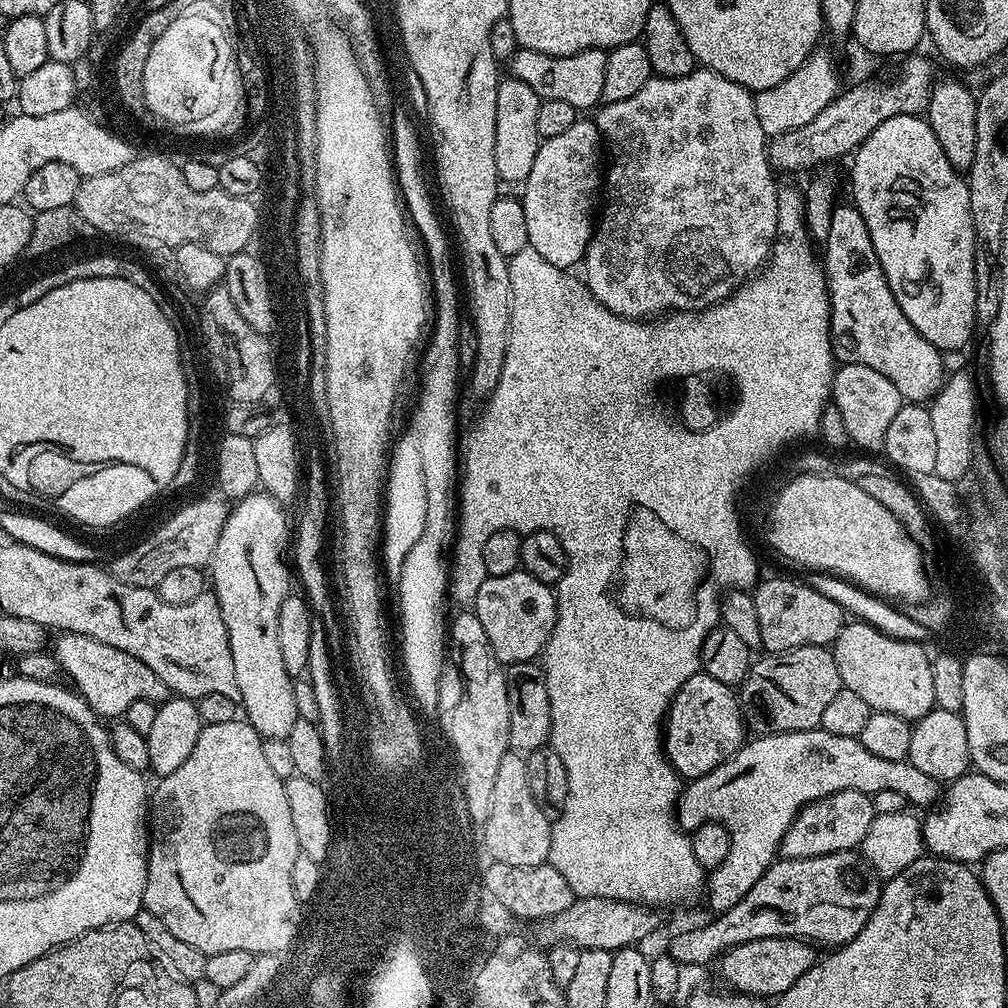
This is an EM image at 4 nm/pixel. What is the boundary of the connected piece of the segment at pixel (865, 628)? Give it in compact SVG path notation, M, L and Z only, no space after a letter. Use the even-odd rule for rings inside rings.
M863 622L845 623L835 644L831 645L838 662L841 685L859 694L873 712L889 712L913 722L921 720L936 707L932 660L923 643L902 641Z

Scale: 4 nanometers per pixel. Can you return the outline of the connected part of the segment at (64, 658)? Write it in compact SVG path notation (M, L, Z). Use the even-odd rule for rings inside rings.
M62 632L55 637L54 655L60 664L61 673L69 676L71 687L80 693L97 716L107 718L123 717L126 706L133 702L145 700L161 705L169 699L170 693L166 682L146 666L146 662L138 662L134 654L126 654L126 650L118 650L114 646L106 646L106 642L98 642L98 638L90 638L86 634Z

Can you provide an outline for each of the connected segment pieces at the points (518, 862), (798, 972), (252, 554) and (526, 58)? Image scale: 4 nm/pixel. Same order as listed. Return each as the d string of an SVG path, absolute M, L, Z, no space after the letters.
M509 751L502 758L502 763L498 766L498 778L494 778L494 798L489 811L489 821L485 824L486 846L489 847L490 854L498 862L506 862L506 866L542 866L549 863L548 855L550 854L550 838L552 837L552 820L549 813L545 812L544 807L536 801L534 794L530 790L530 778L528 777L528 761L521 753Z
M793 936L758 938L725 952L718 961L718 967L729 989L743 992L745 996L775 998L790 990L790 986L794 986L794 982L798 982L798 978L802 978L806 970L814 967L818 959L815 951L817 949L809 941Z
M253 494L235 501L222 526L218 546L210 561L210 588L222 610L222 622L226 622L230 654L234 658L234 679L237 680L240 691L239 703L248 723L264 740L287 740L298 719L292 689L294 678L286 670L278 646L278 610L282 610L282 602L290 594L290 564L287 559L284 561L284 547L289 547L290 534L288 538L288 520L280 508L283 507L267 494Z
M519 47L511 58L510 67L512 67L511 75L526 82L526 86L530 86L530 90L534 90L534 94L538 94L541 100L570 102L570 106L574 106L577 110L584 108L592 110L602 101L607 62L608 52L603 48L582 50L569 56L551 56L538 50Z

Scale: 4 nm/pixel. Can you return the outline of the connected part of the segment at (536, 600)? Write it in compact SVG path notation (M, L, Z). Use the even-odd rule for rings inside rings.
M523 570L501 576L488 575L482 586L478 586L474 611L478 622L482 622L482 630L486 630L486 638L490 638L490 650L494 650L501 664L527 664L535 661L548 645L548 639L556 625L556 594L553 585L543 584L538 578Z

